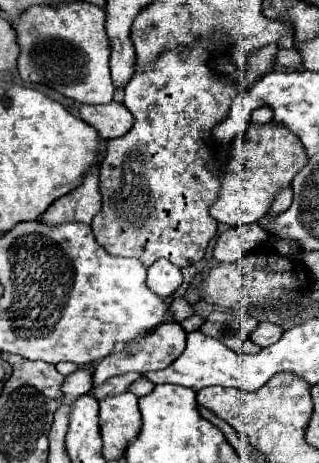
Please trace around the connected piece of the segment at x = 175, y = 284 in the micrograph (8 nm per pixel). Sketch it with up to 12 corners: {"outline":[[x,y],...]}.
{"outline":[[158,259],[148,269],[146,285],[170,297],[182,285],[182,273]]}

